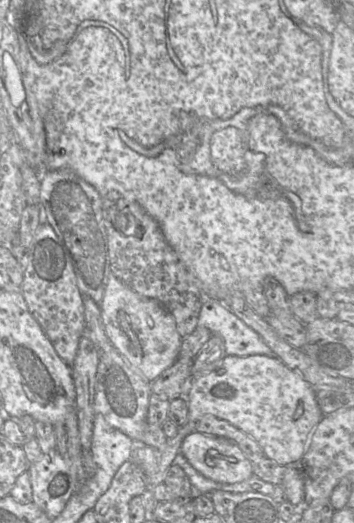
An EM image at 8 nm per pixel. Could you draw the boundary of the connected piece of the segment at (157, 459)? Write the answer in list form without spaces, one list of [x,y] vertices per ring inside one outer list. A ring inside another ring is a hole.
[[[226,355],[216,370],[192,377],[183,396],[188,403],[188,419],[175,437],[169,438],[162,447],[133,441],[132,459],[142,469],[149,486],[163,483],[183,440],[196,431],[197,422],[205,415],[228,421],[253,438],[266,457],[284,466],[300,465],[310,436],[324,416],[317,403],[315,388],[276,356]]]

